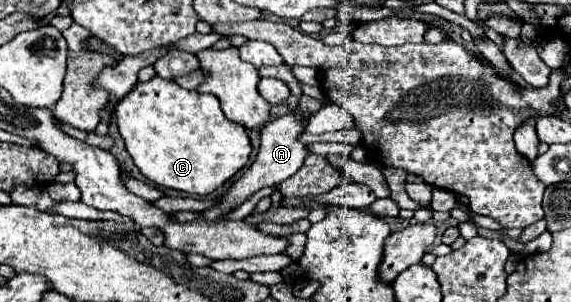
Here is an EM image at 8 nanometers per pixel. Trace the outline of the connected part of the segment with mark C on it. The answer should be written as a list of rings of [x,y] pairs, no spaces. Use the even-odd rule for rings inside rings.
[[[154,76],[152,80],[136,82],[116,104],[114,116],[138,170],[164,188],[206,196],[232,178],[252,152],[246,130],[228,122],[216,96],[186,90],[174,80]]]

